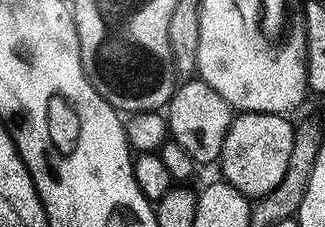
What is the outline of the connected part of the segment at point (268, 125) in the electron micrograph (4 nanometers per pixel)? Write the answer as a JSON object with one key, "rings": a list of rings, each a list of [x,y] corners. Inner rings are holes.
{"rings":[[[241,112],[234,115],[223,142],[219,167],[224,183],[244,196],[258,198],[275,190],[290,161],[295,124],[279,112]]]}

